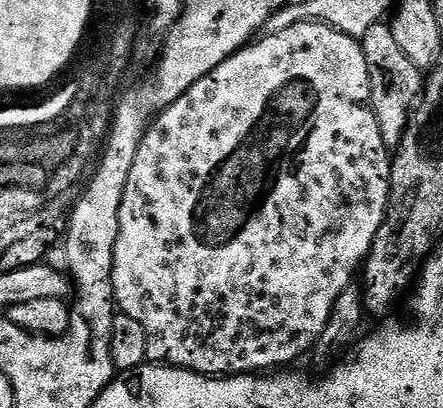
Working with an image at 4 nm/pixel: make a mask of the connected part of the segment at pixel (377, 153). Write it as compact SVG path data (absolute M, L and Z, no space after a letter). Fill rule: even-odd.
M297 22L292 24L292 28L284 28L284 32L259 37L253 44L243 46L228 60L224 60L224 64L212 68L212 72L196 80L196 84L192 84L192 88L188 88L188 92L184 92L184 96L180 96L176 104L172 104L165 112L158 115L147 128L144 140L140 144L140 152L136 152L136 160L132 163L132 172L128 172L128 184L124 188L124 196L120 204L120 228L116 236L114 267L112 268L114 301L121 313L132 316L132 320L144 324L144 332L148 332L149 361L163 366L178 366L181 370L191 370L197 374L229 376L274 372L279 368L289 367L286 365L296 361L301 354L309 355L328 324L328 316L332 316L332 304L336 304L340 292L344 292L355 281L360 267L370 254L372 244L376 240L376 232L380 232L380 224L386 219L386 205L390 203L391 161L391 151L384 144L384 136L380 136L380 124L376 124L376 116L370 103L370 77L368 64L364 64L361 41L352 36L344 36L344 32L325 26L323 22Z

